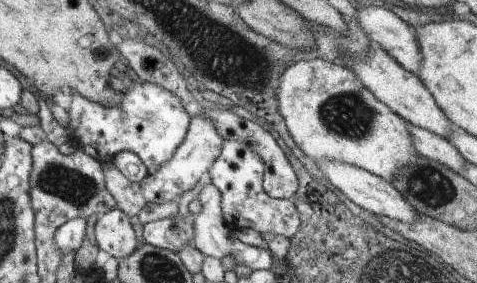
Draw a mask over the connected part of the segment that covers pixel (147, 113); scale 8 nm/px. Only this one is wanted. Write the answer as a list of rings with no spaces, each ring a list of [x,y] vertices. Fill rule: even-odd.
[[[137,79],[118,106],[99,105],[83,99],[74,91],[70,93],[73,95],[73,101],[68,112],[71,119],[67,128],[69,142],[74,143],[78,149],[80,148],[96,160],[107,162],[113,160],[119,152],[130,151],[137,154],[144,166],[150,169],[152,166],[159,166],[168,162],[181,147],[183,140],[186,140],[191,119],[184,110],[183,101],[157,84]]]

